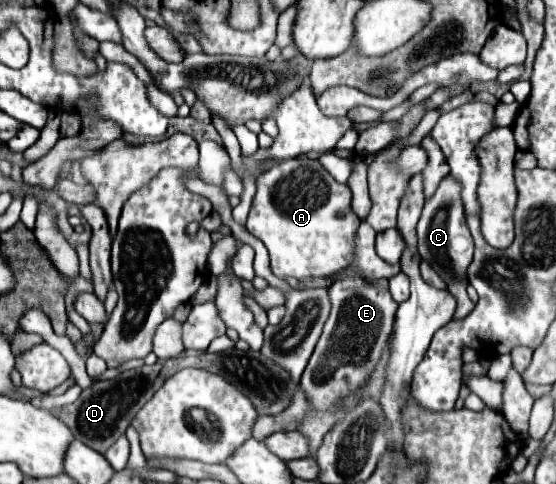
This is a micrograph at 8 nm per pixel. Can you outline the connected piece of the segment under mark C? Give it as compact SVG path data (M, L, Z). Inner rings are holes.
M450 177L442 179L438 191L432 199L426 201L422 209L422 217L418 221L418 253L424 261L428 261L434 271L444 279L444 283L452 283L454 279L466 279L466 271L472 263L474 243L472 235L466 227L464 207L460 199L460 185Z

